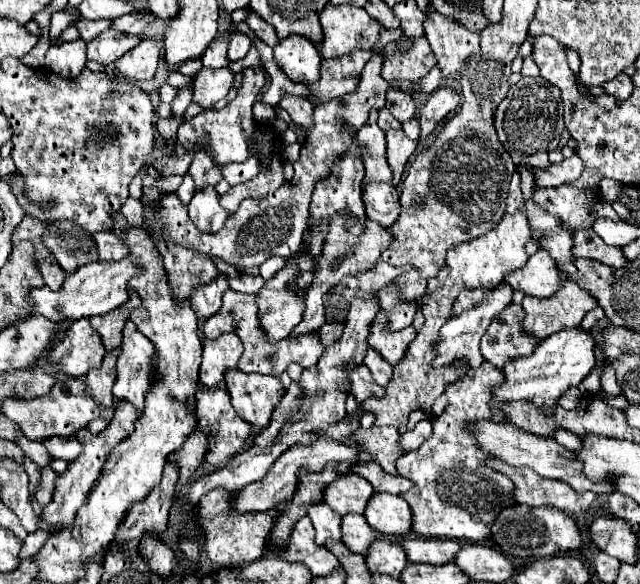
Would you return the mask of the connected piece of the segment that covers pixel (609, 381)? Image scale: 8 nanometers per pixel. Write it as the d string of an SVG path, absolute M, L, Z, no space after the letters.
M605 367L603 371L603 377L601 377L601 387L607 391L607 393L613 393L613 395L619 395L619 387L617 387L617 381L615 381L615 375L613 375L613 367Z

